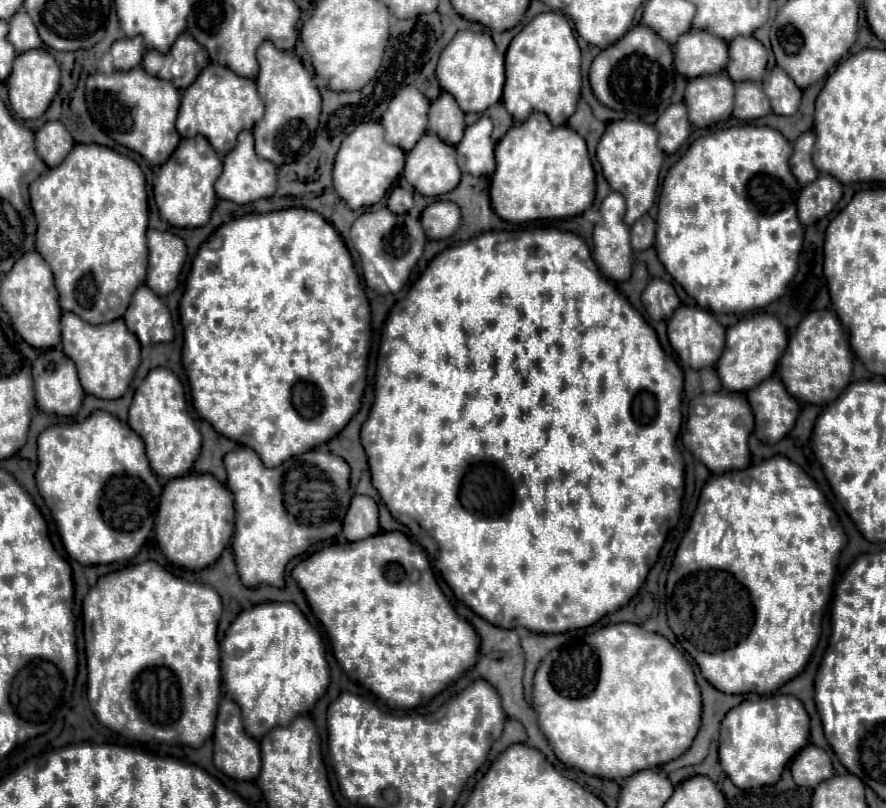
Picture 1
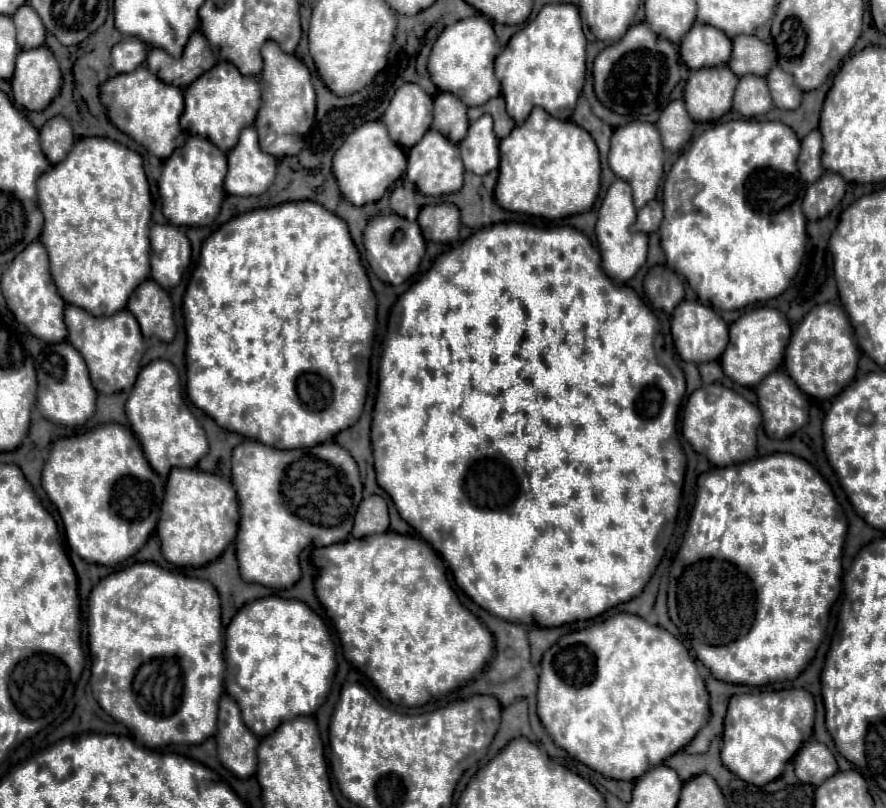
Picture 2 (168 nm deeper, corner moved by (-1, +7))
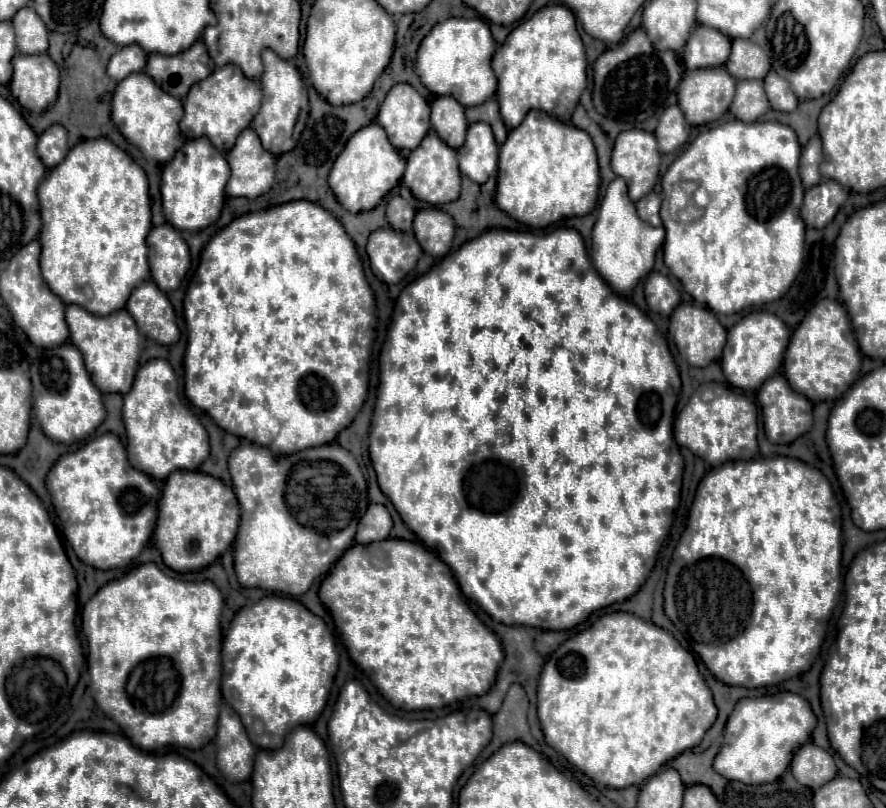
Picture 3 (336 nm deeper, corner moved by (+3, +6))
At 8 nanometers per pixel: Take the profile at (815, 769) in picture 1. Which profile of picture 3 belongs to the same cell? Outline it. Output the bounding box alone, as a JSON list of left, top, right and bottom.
[790,743,836,789]

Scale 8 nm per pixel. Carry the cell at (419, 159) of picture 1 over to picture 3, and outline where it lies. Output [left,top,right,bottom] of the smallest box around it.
[404,131,462,205]

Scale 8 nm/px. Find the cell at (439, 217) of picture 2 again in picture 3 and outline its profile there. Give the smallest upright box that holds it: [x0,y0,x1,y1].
[414,209,454,257]

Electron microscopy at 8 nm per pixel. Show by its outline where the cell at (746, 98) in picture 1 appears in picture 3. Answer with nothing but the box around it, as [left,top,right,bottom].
[730,81,770,123]

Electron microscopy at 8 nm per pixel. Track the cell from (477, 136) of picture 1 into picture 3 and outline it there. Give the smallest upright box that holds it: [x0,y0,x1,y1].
[458,123,498,183]

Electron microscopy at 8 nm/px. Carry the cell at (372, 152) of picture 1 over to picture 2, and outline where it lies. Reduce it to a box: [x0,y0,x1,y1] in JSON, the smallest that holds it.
[332,120,406,206]

